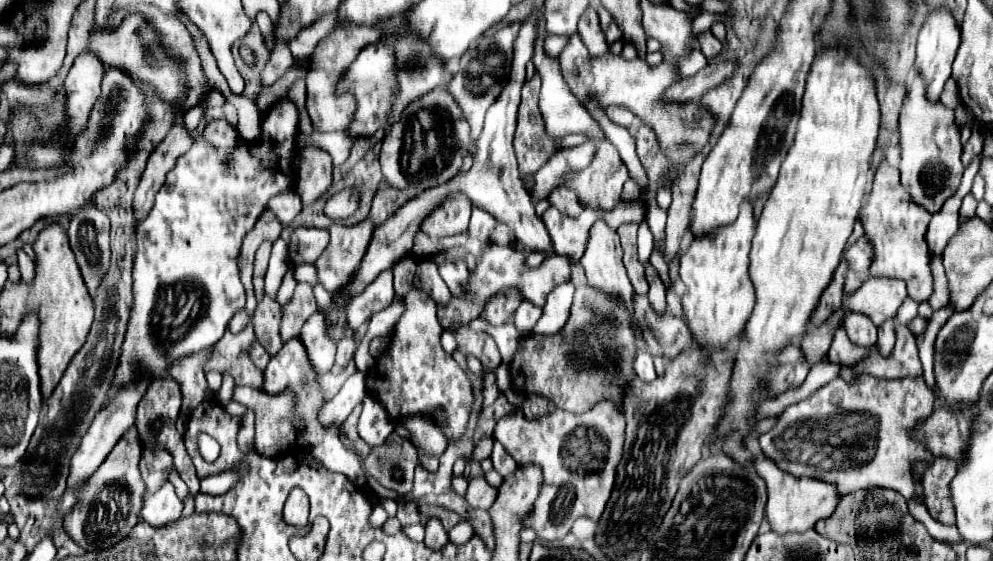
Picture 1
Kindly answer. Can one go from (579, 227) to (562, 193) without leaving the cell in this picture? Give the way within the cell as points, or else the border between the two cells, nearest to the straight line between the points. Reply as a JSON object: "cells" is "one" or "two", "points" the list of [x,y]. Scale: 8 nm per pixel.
{"cells":"two","points":[[551,205],[555,206],[555,208],[558,208],[563,214],[566,214],[571,218],[578,218],[584,209]]}

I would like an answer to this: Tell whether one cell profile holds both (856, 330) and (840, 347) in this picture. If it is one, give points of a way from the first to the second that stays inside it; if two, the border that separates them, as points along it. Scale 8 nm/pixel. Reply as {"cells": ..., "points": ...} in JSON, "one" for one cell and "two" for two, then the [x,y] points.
{"cells":"two","points":[[844,328],[846,329],[848,339],[851,340],[851,342],[854,342],[854,345],[861,345],[864,347],[876,345]]}

